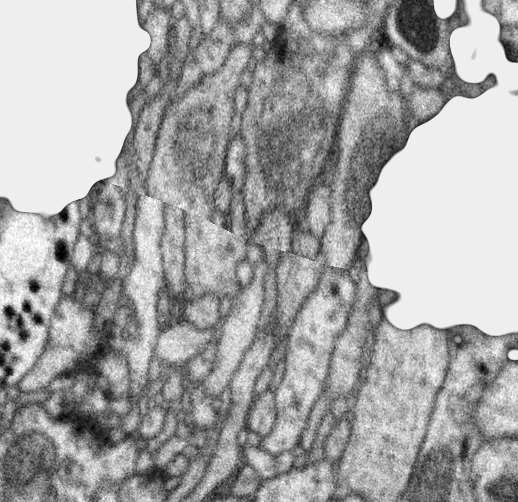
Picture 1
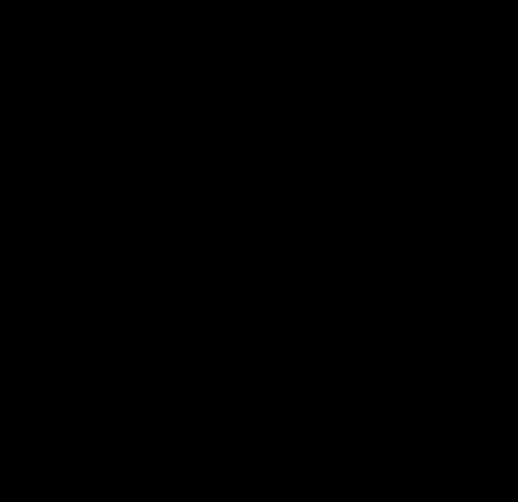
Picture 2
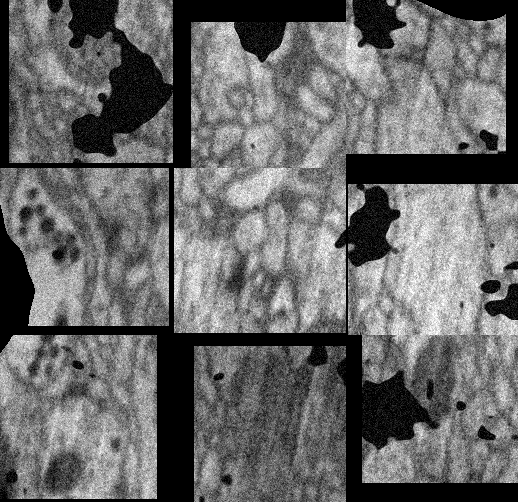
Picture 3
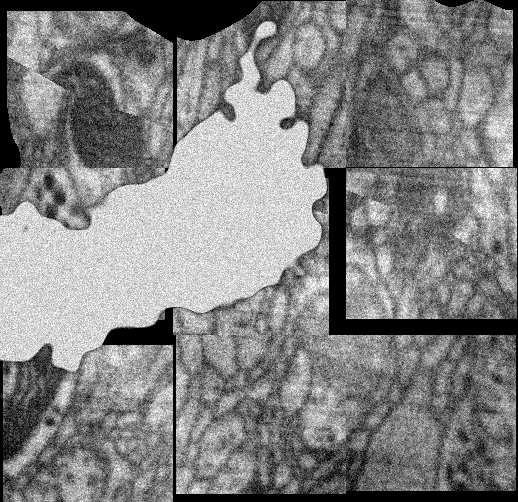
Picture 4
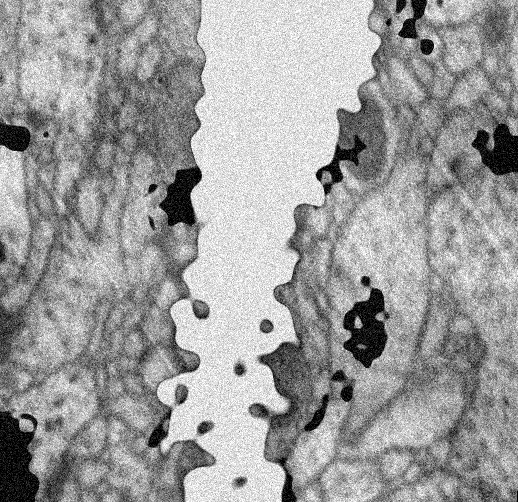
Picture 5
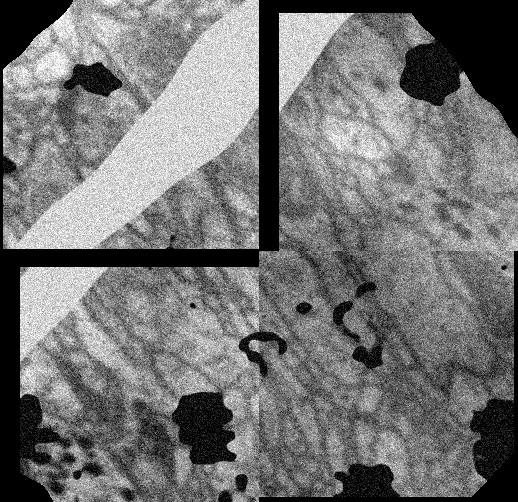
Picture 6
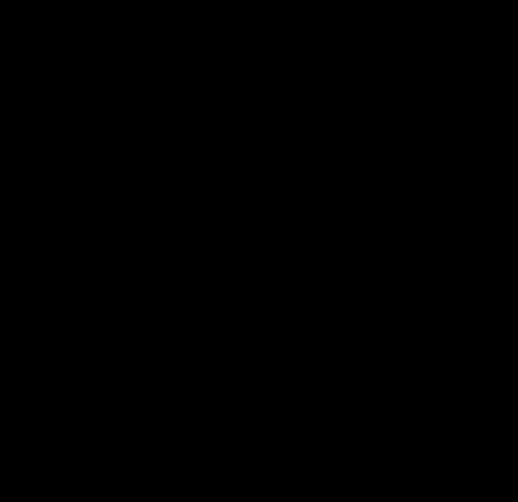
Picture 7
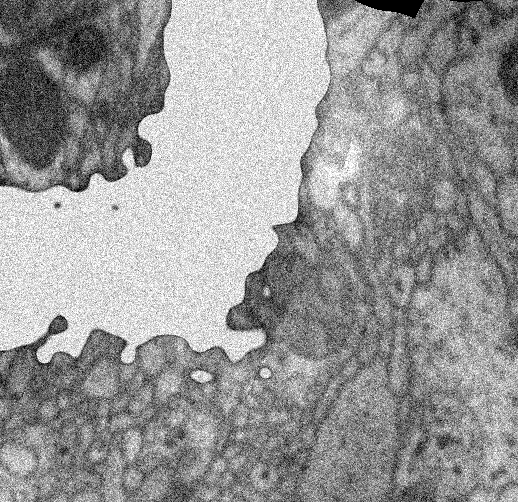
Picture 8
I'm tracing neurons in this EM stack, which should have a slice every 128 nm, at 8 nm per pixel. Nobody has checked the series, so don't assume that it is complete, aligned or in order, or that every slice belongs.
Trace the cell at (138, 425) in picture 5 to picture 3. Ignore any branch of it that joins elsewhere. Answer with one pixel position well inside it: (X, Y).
(226, 135)

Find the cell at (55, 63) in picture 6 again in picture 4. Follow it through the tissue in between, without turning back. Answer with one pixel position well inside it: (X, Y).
(308, 44)

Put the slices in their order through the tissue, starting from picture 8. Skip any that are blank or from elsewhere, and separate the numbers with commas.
8, 4, 6, 1, 3, 5

